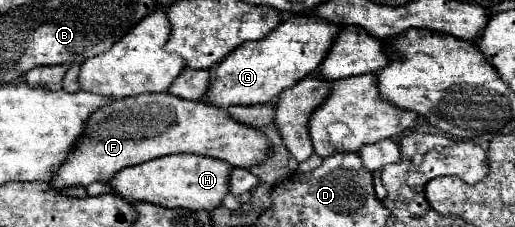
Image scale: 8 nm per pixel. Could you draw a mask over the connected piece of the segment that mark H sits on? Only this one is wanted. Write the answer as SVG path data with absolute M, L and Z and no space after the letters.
M166 155L162 159L152 159L122 169L112 177L110 185L126 201L148 201L160 207L212 211L230 193L230 173L232 167L220 159L210 159L202 155Z

